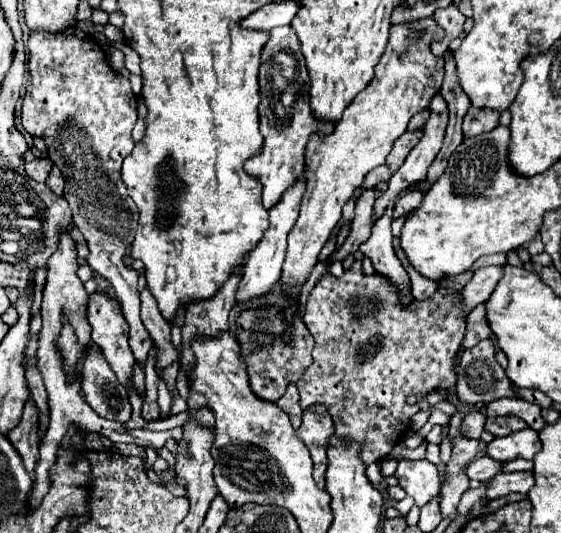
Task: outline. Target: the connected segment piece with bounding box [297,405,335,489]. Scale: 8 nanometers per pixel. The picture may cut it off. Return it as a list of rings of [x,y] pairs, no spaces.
[[[315,405],[303,413],[303,423],[297,429],[297,437],[307,445],[313,457],[313,477],[317,487],[325,487],[325,469],[327,469],[327,449],[329,437],[335,433],[333,419],[323,419],[327,409],[323,405]]]

